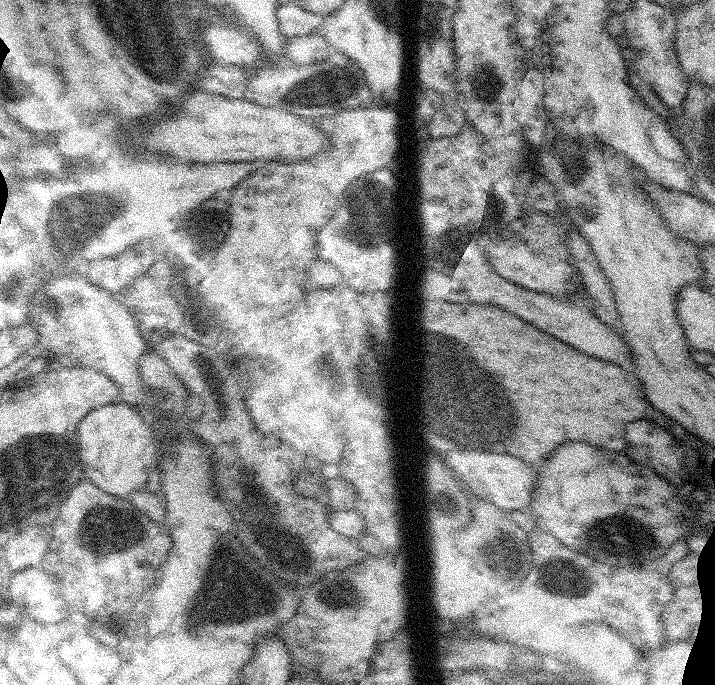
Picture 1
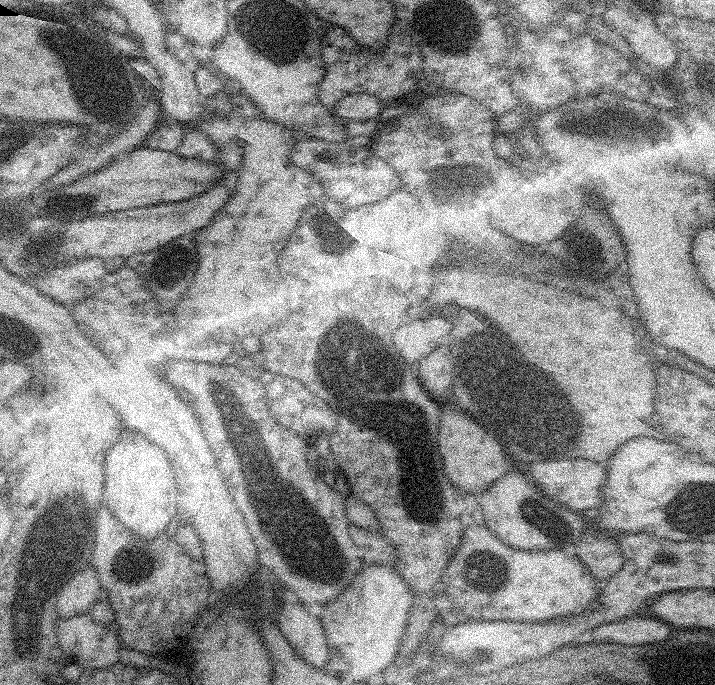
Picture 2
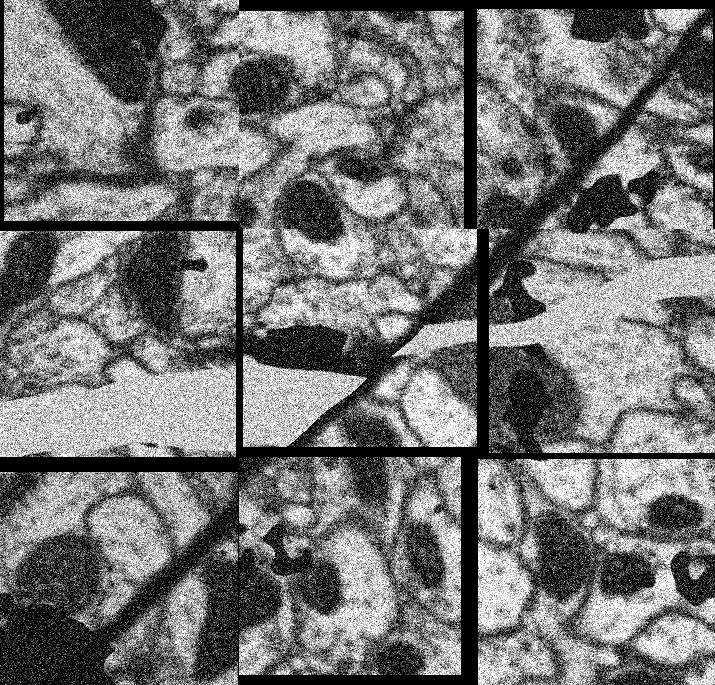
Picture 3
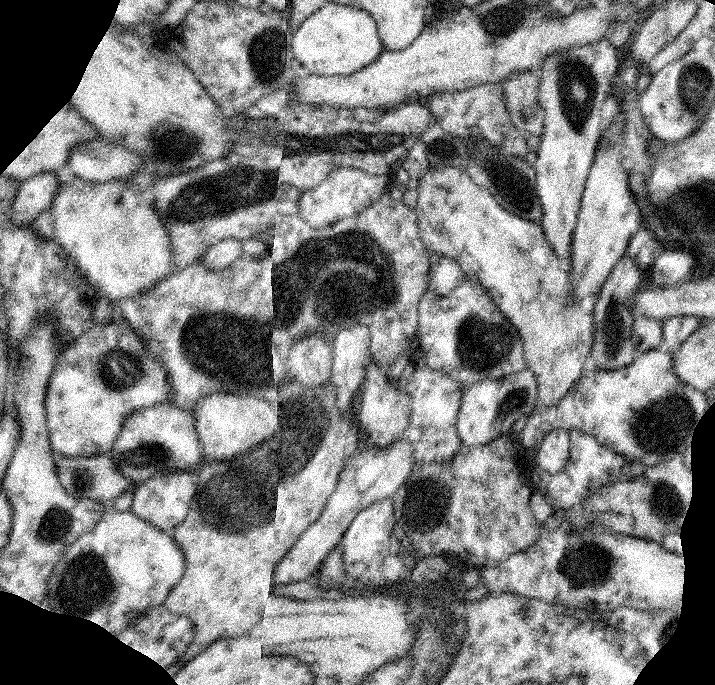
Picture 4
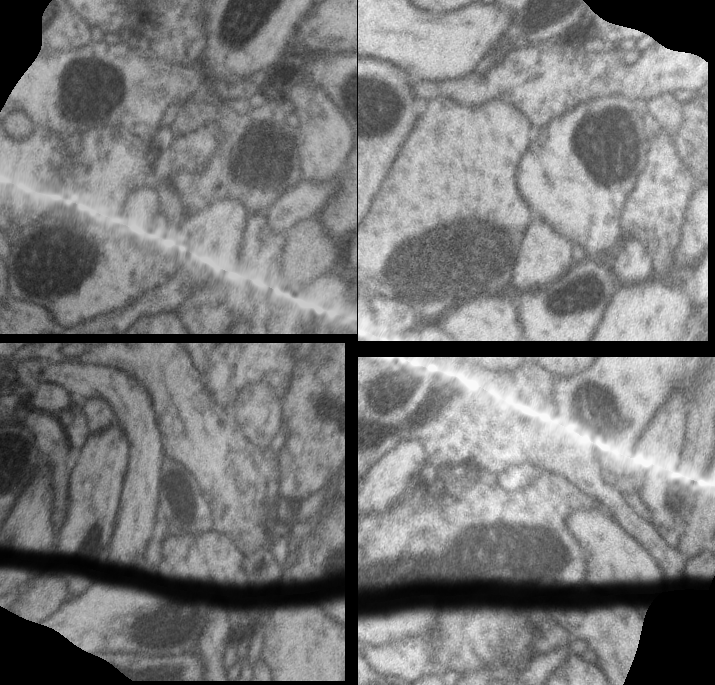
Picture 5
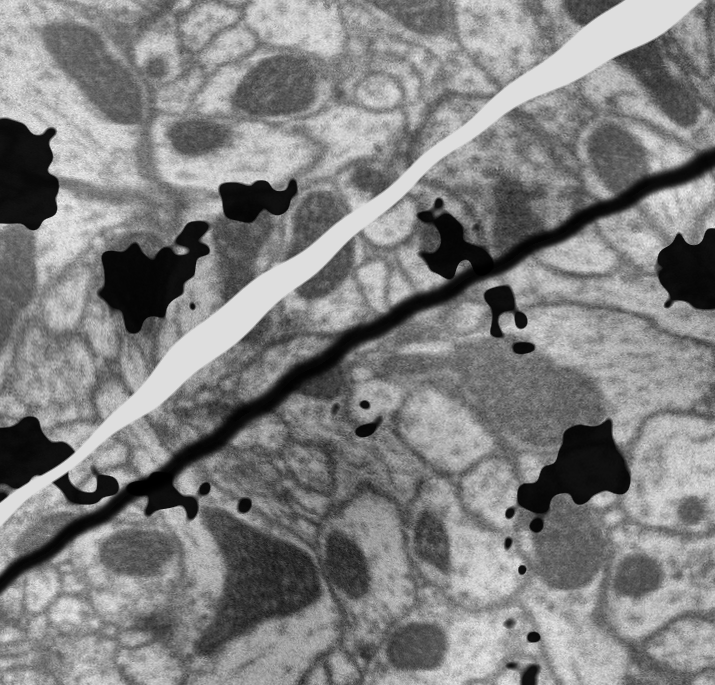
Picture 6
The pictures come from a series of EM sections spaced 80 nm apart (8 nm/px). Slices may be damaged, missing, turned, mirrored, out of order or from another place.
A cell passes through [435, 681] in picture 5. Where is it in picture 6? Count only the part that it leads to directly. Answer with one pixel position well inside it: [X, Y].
[43, 586]

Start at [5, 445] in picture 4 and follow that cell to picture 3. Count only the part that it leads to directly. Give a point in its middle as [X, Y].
[427, 666]

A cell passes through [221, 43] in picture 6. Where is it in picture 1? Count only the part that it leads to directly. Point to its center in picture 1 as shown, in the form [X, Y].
[311, 51]

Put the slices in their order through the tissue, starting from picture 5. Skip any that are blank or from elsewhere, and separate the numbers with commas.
5, 2, 4, 1, 3, 6

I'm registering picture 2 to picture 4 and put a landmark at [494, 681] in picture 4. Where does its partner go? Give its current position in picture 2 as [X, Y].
[609, 61]

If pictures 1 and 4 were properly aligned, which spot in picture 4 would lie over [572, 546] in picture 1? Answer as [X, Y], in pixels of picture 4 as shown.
[83, 542]

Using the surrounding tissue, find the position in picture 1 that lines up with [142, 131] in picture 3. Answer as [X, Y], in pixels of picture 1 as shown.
[177, 120]

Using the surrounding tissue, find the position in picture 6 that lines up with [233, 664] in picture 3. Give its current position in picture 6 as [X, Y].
[264, 617]

